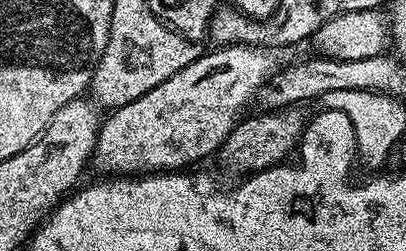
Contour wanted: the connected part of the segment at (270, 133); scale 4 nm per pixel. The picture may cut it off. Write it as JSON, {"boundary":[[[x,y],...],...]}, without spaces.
{"boundary":[[[292,106],[282,110],[263,110],[258,114],[260,116],[253,116],[244,118],[236,124],[235,128],[229,134],[229,138],[225,138],[225,142],[219,147],[217,153],[217,160],[223,163],[223,168],[227,172],[232,172],[235,178],[246,178],[253,172],[260,172],[266,168],[274,168],[276,164],[282,164],[288,159],[287,156],[296,149],[296,146],[303,139],[303,129],[307,127],[309,120],[305,115],[303,117],[304,109],[299,106]]]}

